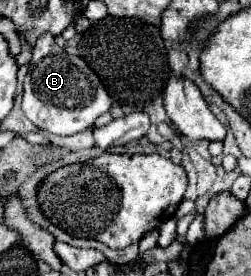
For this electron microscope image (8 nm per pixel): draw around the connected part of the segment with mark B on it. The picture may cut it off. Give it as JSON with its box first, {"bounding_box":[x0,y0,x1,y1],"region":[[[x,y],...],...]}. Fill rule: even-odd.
{"bounding_box":[22,34,112,136],"region":[[[40,34],[24,78],[22,110],[38,130],[58,136],[72,136],[86,128],[94,128],[96,118],[112,110],[112,98],[96,72],[80,56],[66,54],[54,42],[52,34]]]}

